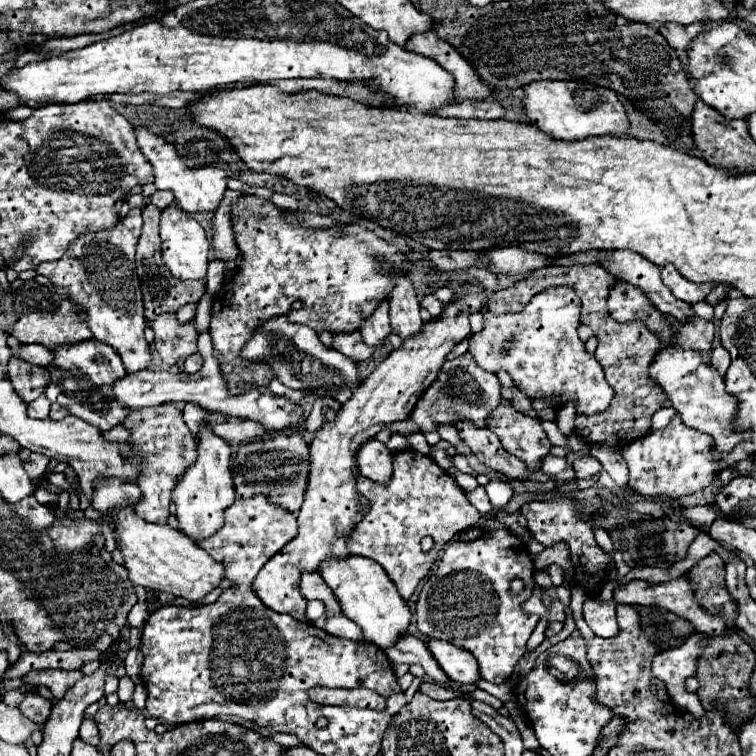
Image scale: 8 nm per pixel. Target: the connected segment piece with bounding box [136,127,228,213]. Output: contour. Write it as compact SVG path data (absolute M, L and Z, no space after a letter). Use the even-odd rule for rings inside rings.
M136 127L136 139L140 143L140 149L144 151L144 155L150 159L152 167L154 167L154 175L156 175L156 189L170 189L176 195L176 205L180 209L184 209L186 213L214 213L226 193L226 179L228 173L218 169L218 167L200 167L200 169L188 169L182 159L176 155L176 149L168 143L164 143L164 139L152 135L148 129L144 127Z

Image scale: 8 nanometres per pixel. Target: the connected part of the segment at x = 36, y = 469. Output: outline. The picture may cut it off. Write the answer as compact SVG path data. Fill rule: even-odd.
M30 453L28 459L24 459L24 469L28 471L28 475L32 477L32 481L36 481L36 477L44 475L48 469L50 459L46 455L38 455L38 453Z

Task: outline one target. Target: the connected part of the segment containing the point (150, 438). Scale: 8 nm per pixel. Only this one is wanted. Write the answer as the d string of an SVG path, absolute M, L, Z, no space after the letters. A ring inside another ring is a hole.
M174 403L148 407L140 411L132 411L124 425L132 431L130 443L142 451L142 465L140 465L140 477L136 485L142 489L142 501L136 505L136 513L144 517L148 523L168 523L168 507L170 507L170 493L176 487L178 479L184 475L184 471L196 461L196 443L182 419L182 411Z

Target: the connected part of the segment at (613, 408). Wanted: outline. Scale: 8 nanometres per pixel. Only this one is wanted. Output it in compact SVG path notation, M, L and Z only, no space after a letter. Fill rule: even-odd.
M598 265L544 267L540 271L532 271L524 279L516 281L512 287L496 291L488 299L488 309L496 315L518 313L524 309L524 305L534 295L538 295L544 289L554 287L554 285L566 285L566 287L572 287L576 291L576 295L582 301L580 323L588 325L592 329L592 335L598 339L596 361L602 365L602 369L606 373L606 381L614 389L614 399L602 415L594 415L594 417L578 415L576 425L574 425L574 433L584 443L604 443L604 445L614 447L614 449L624 449L628 443L650 433L652 415L662 407L662 403L666 401L666 395L648 377L648 367L650 367L656 351L660 349L660 339L656 335L652 335L644 327L644 323L640 323L640 321L620 325L608 315L607 299L610 285L614 279L613 275Z

